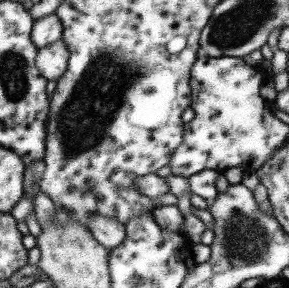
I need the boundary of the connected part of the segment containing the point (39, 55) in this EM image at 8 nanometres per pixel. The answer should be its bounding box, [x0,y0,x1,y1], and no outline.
[35,40,69,81]

